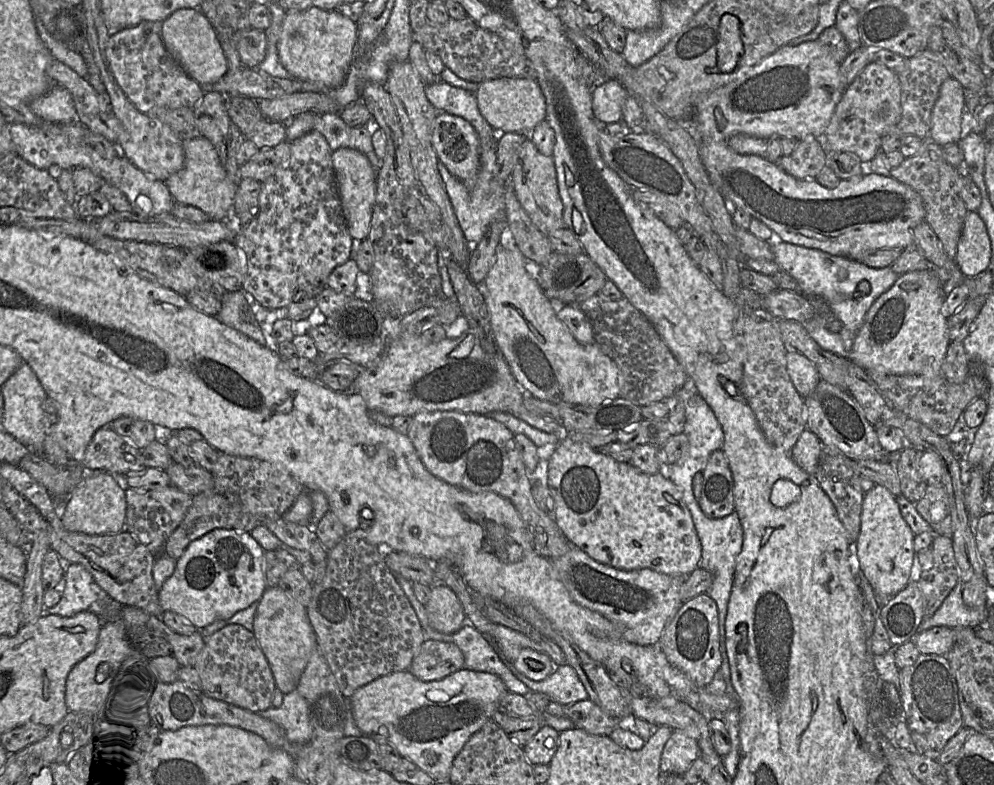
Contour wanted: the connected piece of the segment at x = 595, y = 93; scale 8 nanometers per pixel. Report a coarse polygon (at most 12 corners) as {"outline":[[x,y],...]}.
{"outline":[[615,79],[592,90],[601,124],[623,121],[627,90]]}

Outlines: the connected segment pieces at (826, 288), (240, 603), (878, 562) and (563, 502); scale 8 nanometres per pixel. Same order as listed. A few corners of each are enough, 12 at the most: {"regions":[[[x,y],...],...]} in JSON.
{"regions":[[[768,241],[774,262],[842,323],[850,353],[898,279],[891,266]],[[245,531],[194,540],[159,590],[197,631],[266,591]],[[865,493],[860,572],[881,603],[911,580],[913,531],[895,496]],[[586,443],[548,463],[571,545],[621,570],[687,577],[702,556],[665,472]]]}

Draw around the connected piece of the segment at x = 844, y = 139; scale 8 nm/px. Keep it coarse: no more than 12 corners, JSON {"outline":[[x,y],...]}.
{"outline":[[870,62],[821,140],[869,164],[901,112],[898,75]]}

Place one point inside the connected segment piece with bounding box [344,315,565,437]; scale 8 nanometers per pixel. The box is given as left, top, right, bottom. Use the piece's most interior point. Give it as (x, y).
(413, 376)

